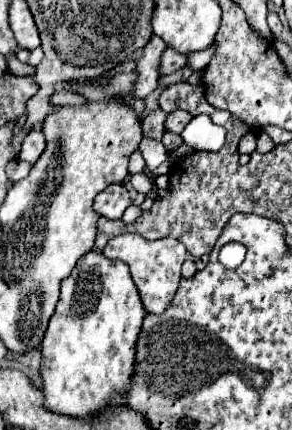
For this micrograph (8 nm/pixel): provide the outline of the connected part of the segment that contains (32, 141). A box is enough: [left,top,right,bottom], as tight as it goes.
[18,128,46,164]

